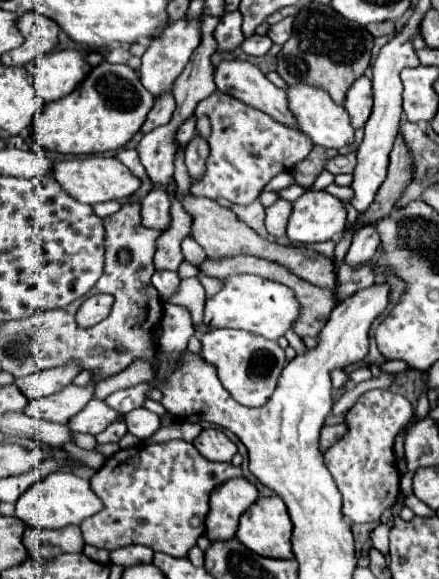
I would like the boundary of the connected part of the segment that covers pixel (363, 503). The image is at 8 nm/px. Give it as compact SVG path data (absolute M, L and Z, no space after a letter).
M367 391L347 411L347 433L325 451L325 467L331 471L339 493L343 495L343 515L351 523L379 521L381 513L397 501L399 469L393 453L393 443L405 423L411 419L411 403L391 391Z

